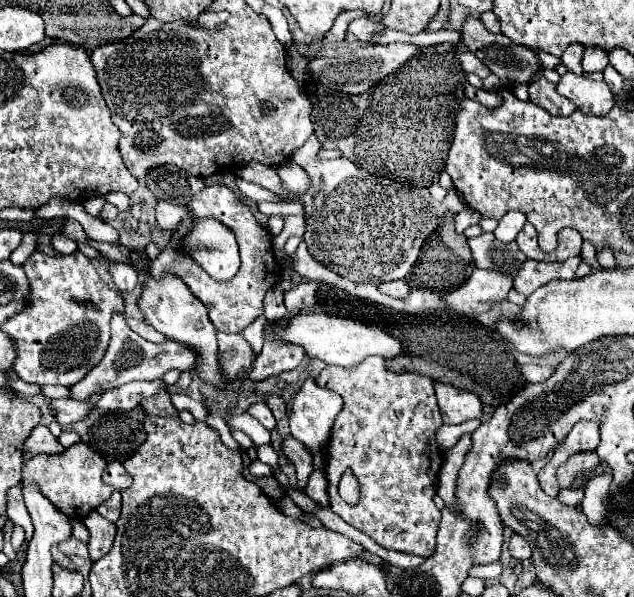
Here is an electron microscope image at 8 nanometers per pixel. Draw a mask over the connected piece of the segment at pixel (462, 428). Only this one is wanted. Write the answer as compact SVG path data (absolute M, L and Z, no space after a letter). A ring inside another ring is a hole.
M472 420L472 422L464 422L464 424L456 424L456 426L442 426L438 430L438 444L442 448L452 448L466 432L472 432L480 426L480 420Z

